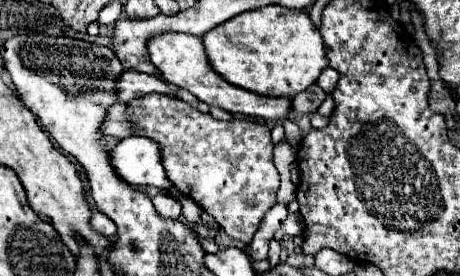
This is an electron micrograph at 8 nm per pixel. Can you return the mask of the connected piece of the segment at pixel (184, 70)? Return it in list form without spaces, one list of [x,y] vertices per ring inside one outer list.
[[[169,32],[165,36],[157,36],[151,38],[149,44],[149,56],[151,62],[161,70],[163,80],[189,90],[193,96],[197,96],[199,100],[207,102],[209,106],[219,106],[231,114],[241,114],[241,116],[249,116],[249,118],[257,118],[263,122],[279,122],[285,120],[285,116],[291,112],[291,98],[275,98],[275,96],[259,96],[259,94],[251,94],[243,88],[235,88],[233,84],[227,84],[209,64],[207,54],[205,54],[205,46],[203,40],[199,36],[191,36],[191,34],[175,34]]]

